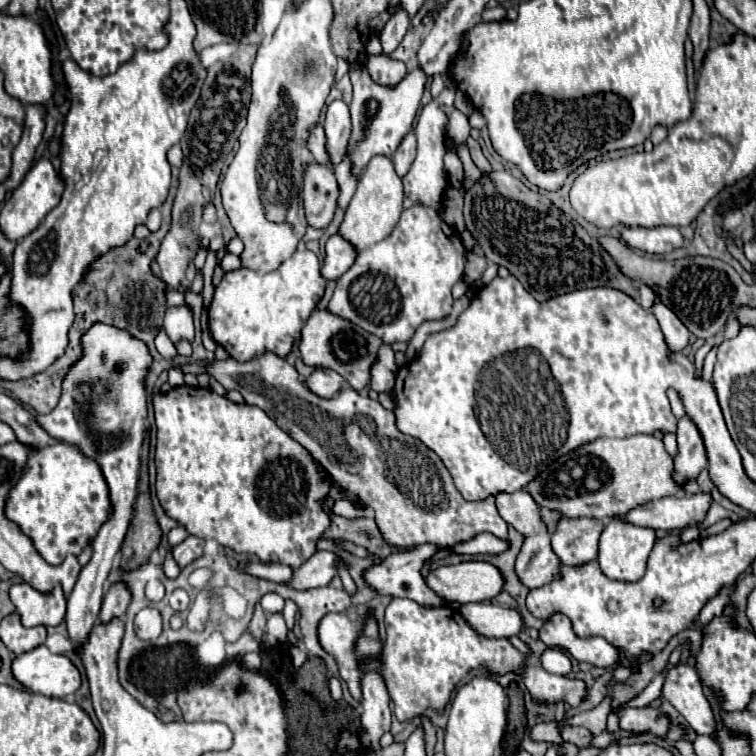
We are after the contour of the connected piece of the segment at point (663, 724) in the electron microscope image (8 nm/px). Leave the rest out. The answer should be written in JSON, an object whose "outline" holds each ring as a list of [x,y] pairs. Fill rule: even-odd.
{"outline":[[[626,707],[622,711],[618,711],[618,725],[620,729],[628,729],[628,731],[650,731],[654,735],[666,735],[668,731],[668,717],[664,715],[656,715],[656,711],[652,707]]]}

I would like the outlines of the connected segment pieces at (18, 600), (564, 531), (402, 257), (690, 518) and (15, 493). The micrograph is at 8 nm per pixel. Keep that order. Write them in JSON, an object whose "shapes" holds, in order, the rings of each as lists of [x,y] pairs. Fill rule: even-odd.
{"shapes":[[[[20,583],[12,585],[10,599],[24,627],[56,627],[64,621],[66,597],[62,595],[62,591],[42,595],[34,591],[28,583]]],[[[560,519],[560,525],[552,535],[552,551],[562,565],[586,565],[598,557],[602,527],[600,519]]],[[[414,205],[402,211],[402,217],[388,239],[358,253],[354,265],[336,281],[334,295],[328,303],[328,311],[338,315],[364,331],[380,337],[384,343],[410,341],[416,327],[428,319],[442,319],[452,309],[452,287],[462,279],[466,263],[466,249],[460,235],[446,225],[436,209]]],[[[710,493],[674,495],[648,501],[618,515],[620,521],[638,527],[650,527],[654,531],[674,531],[688,525],[698,525],[712,503]]],[[[58,441],[48,447],[32,447],[28,451],[28,461],[24,465],[24,471],[18,479],[18,483],[8,491],[4,515],[14,521],[24,535],[32,539],[34,549],[38,555],[50,563],[60,565],[68,553],[80,555],[86,545],[92,543],[92,539],[98,535],[98,529],[112,517],[112,503],[110,503],[110,491],[108,483],[102,475],[100,465],[86,457],[76,445]]]]}

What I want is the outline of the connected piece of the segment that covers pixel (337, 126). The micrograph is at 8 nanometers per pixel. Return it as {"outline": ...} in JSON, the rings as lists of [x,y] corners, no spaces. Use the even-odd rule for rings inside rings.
{"outline":[[[334,101],[328,105],[324,119],[324,135],[326,135],[330,165],[336,167],[344,159],[346,139],[350,137],[350,111],[344,101]]]}

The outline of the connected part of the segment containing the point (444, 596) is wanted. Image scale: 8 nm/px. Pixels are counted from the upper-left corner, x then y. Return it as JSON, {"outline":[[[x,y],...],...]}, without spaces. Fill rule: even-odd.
{"outline":[[[464,561],[460,565],[444,565],[428,573],[426,585],[444,603],[480,603],[502,591],[504,579],[500,571],[484,561]]]}

